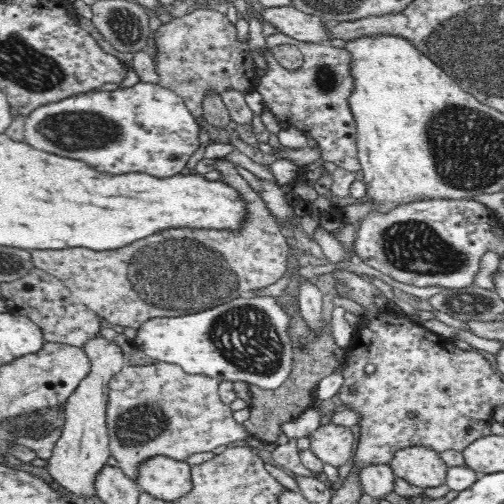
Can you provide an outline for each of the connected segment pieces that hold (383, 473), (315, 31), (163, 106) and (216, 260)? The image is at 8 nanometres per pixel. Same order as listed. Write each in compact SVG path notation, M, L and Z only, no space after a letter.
M368 464L358 470L359 482L364 493L368 493L373 499L381 500L385 494L394 491L394 471L389 464Z
M291 6L265 7L260 12L262 24L267 22L276 29L277 34L284 34L300 42L328 43L325 21L292 8Z
M140 82L132 88L113 91L94 90L76 94L49 105L39 106L25 118L24 137L29 146L86 162L90 168L108 174L128 172L150 174L156 178L178 175L190 156L200 147L198 123L183 98L158 83Z
M226 158L213 160L215 170L220 172L220 181L236 189L238 197L244 201L246 216L240 220L236 230L198 230L196 234L188 228L170 230L170 234L154 234L138 240L130 246L118 250L92 250L87 248L30 249L30 259L36 268L58 278L75 296L78 303L85 304L97 316L102 316L112 324L138 328L142 322L160 316L186 315L188 312L210 310L221 303L230 302L240 296L250 295L253 290L266 288L280 281L288 268L289 247L282 235L278 222L271 215L262 197L248 184L236 170L237 165Z

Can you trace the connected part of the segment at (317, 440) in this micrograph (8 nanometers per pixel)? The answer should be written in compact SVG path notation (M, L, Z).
M332 421L320 424L316 430L308 435L310 438L310 449L324 463L338 467L348 462L352 456L354 446L354 434L348 426L340 426Z

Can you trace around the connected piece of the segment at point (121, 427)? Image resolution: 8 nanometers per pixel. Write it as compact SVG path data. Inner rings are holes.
M162 361L138 366L125 364L109 382L107 427L111 454L119 467L136 482L138 464L154 454L165 454L174 460L185 461L186 457L196 452L210 452L218 446L251 437L243 423L234 420L232 412L230 405L223 403L219 397L219 380L216 378L188 374L181 366Z

